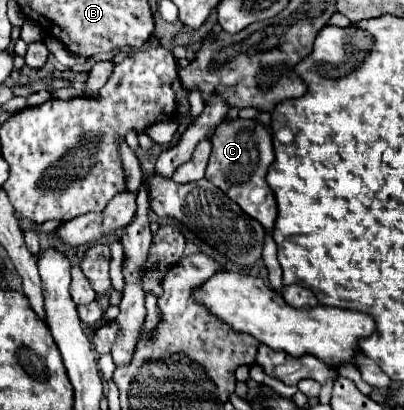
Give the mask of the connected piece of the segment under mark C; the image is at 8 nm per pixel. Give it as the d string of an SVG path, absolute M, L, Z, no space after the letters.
M232 118L224 120L216 128L210 142L212 152L206 168L206 180L218 186L230 200L234 200L248 216L256 218L266 230L272 230L276 220L276 200L264 180L268 166L274 162L270 132L254 120Z

